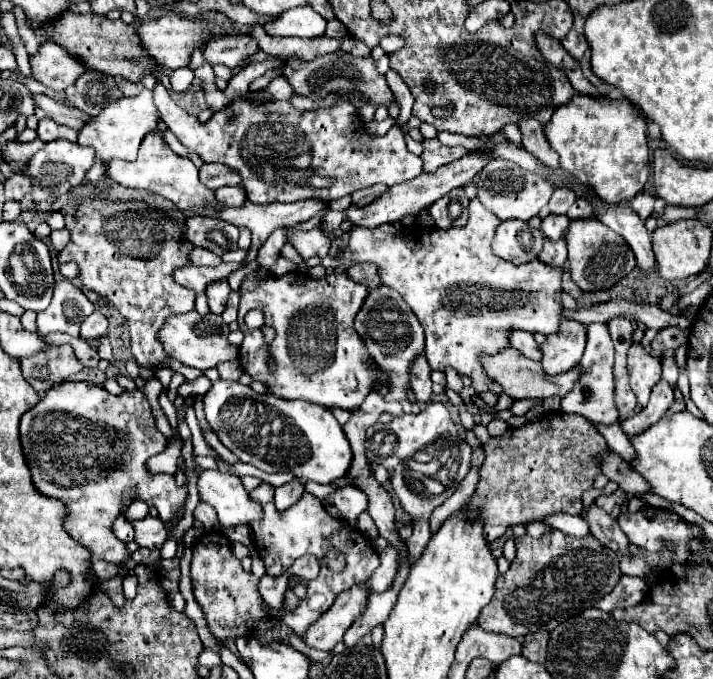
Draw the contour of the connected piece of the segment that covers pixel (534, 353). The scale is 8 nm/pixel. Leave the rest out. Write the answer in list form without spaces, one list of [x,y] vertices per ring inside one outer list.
[[[512,330],[510,332],[510,344],[520,350],[524,356],[532,358],[532,360],[540,360],[542,358],[542,352],[534,340],[534,336],[526,330]]]

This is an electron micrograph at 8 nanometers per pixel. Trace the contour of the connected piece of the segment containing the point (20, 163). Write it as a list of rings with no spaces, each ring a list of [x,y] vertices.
[[[32,140],[32,142],[6,142],[2,146],[2,160],[10,166],[12,172],[16,174],[26,174],[26,166],[30,162],[30,150],[40,150],[44,146],[42,140]]]

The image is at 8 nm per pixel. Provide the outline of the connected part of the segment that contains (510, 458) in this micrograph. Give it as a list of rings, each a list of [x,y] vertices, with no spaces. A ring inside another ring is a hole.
[[[562,412],[544,414],[540,420],[526,422],[522,428],[514,428],[498,438],[490,438],[490,442],[484,444],[482,448],[484,448],[486,460],[480,468],[480,480],[478,480],[476,492],[470,498],[464,514],[470,518],[482,520],[484,538],[488,542],[500,538],[514,524],[540,522],[554,512],[580,514],[582,494],[588,488],[592,488],[594,476],[600,474],[596,456],[608,450],[604,438],[590,422],[586,422],[586,418],[578,414],[562,414]]]

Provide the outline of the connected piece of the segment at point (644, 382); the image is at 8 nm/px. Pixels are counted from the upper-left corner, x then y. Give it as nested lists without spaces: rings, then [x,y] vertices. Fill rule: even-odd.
[[[632,344],[628,350],[628,374],[630,386],[638,398],[640,406],[646,406],[652,386],[662,378],[660,360],[652,358],[642,344]]]

